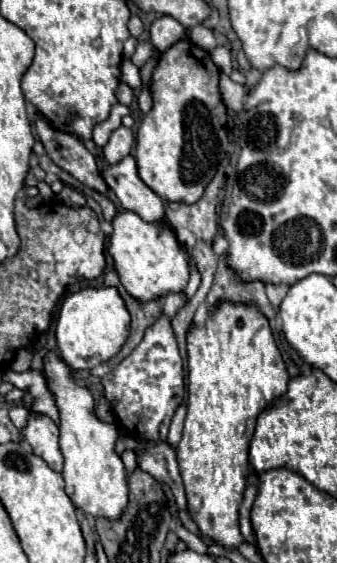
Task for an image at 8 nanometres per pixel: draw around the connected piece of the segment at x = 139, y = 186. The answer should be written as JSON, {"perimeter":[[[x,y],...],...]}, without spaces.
{"perimeter":[[[125,156],[121,162],[107,166],[101,176],[125,210],[139,214],[147,222],[165,220],[163,200],[139,178],[133,156]]]}

